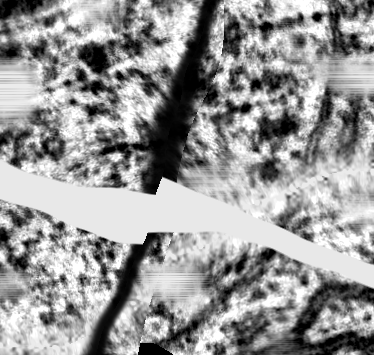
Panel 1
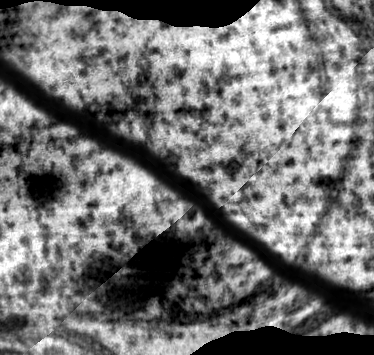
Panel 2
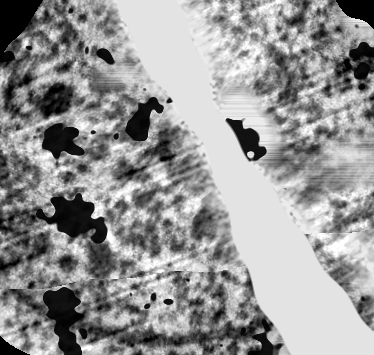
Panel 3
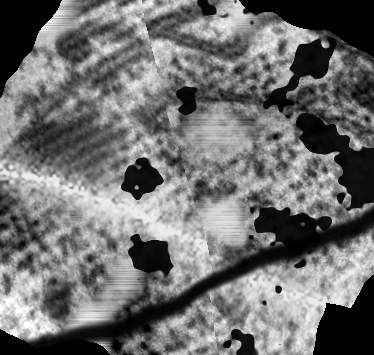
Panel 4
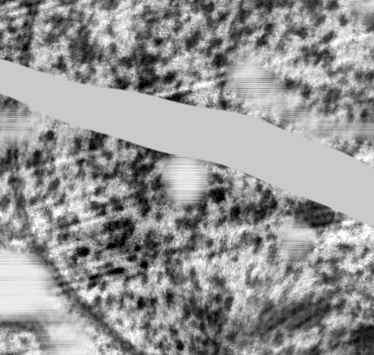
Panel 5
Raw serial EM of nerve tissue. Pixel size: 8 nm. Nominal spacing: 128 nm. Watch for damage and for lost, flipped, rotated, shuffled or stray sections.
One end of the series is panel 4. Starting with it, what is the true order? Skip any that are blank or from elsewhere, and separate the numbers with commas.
4, 2, 5, 1, 3

